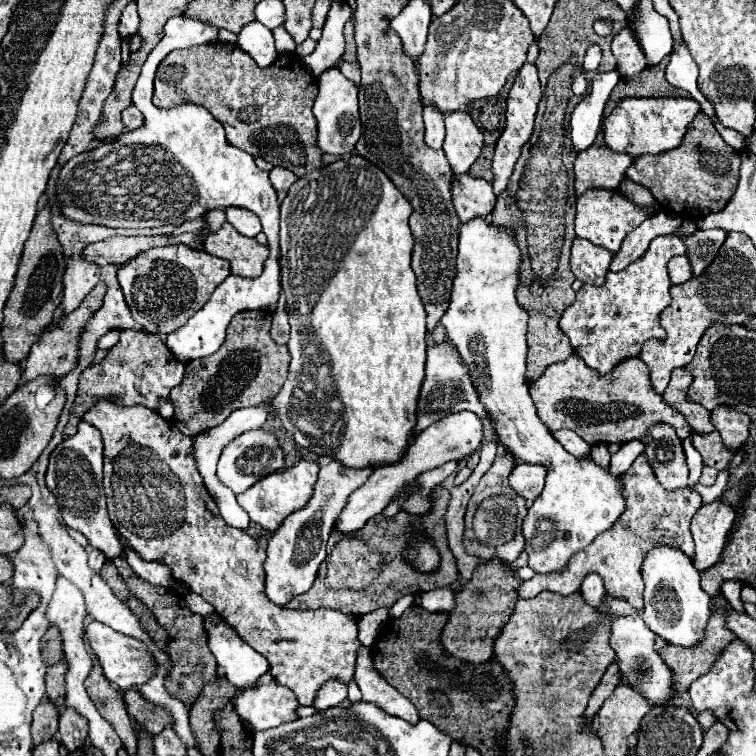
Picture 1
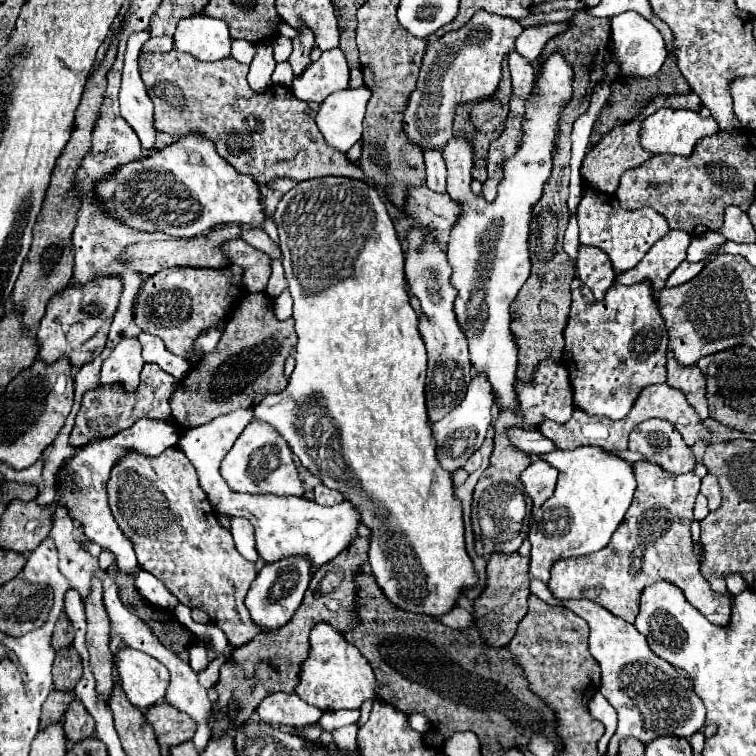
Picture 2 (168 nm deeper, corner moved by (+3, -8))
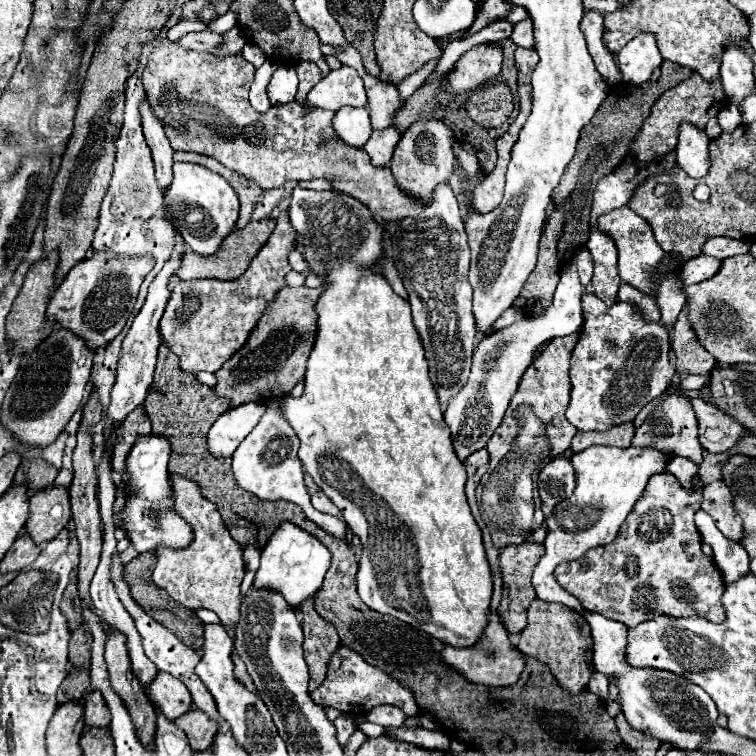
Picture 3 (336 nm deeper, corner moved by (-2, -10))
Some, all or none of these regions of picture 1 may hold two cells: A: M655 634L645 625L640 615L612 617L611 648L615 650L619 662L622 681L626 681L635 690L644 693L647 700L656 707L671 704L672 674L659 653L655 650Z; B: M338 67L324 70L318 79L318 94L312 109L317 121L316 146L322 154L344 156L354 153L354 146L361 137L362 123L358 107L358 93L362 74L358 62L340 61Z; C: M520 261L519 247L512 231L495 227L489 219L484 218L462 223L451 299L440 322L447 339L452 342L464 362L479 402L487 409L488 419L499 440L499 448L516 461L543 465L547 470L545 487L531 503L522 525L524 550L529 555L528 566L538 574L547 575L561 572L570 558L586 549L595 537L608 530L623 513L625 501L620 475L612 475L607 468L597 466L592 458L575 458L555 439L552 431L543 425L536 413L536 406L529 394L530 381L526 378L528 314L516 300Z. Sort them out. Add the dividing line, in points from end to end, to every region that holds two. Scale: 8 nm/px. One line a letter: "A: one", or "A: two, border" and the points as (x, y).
A: one
B: two, border (338, 66), (338, 69), (358, 87)
C: one

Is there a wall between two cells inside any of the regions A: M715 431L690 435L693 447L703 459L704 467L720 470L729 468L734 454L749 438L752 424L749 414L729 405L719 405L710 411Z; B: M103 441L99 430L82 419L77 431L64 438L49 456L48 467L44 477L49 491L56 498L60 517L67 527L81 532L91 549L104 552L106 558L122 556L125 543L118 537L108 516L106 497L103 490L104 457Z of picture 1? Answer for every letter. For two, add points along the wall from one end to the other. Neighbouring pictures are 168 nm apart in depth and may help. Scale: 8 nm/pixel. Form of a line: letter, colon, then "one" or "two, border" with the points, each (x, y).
A: two, border (715, 431), (718, 433), (722, 443), (734, 453)
B: one

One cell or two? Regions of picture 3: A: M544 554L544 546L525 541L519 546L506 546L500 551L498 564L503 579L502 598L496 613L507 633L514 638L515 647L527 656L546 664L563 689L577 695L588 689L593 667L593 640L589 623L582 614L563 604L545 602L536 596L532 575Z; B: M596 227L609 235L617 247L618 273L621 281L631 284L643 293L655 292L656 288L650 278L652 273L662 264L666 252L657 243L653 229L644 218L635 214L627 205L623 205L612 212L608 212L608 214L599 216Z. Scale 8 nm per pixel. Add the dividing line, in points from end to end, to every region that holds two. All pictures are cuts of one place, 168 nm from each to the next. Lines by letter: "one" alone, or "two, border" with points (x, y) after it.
A: two, border (536, 597), (526, 609), (527, 621), (524, 628), (514, 636)
B: one

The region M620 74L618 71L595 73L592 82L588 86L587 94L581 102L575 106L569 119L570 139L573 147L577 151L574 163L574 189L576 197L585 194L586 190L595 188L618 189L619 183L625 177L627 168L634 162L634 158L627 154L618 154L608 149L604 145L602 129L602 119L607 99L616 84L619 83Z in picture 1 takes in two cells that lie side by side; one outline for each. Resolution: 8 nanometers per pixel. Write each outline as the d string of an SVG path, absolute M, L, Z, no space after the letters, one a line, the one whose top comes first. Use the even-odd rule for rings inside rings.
M618 71L595 73L587 94L575 106L569 119L570 139L575 151L587 150L601 132L607 99L619 83Z
M600 132L593 145L576 156L573 168L576 197L595 188L618 189L632 162L632 156L608 149Z

